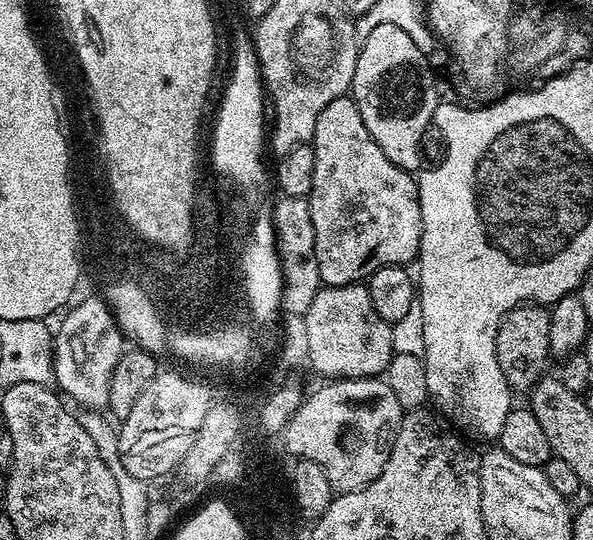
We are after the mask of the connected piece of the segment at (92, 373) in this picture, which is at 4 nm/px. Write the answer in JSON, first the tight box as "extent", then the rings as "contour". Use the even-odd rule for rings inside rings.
{"extent":[53,298,127,412],"contour":[[[103,298],[76,303],[64,312],[65,320],[53,337],[53,378],[62,396],[70,395],[75,402],[82,403],[82,408],[100,412],[109,406],[113,371],[127,351],[127,339]]]}

